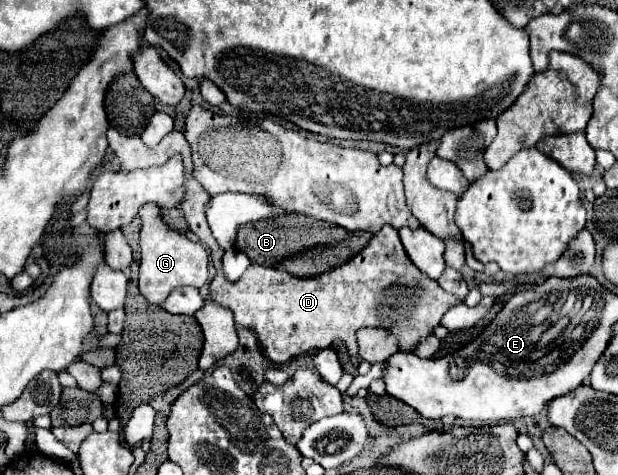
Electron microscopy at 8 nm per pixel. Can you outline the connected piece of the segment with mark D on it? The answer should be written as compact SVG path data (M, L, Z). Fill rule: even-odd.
M109 128L109 146L125 170L159 166L165 164L171 156L183 156L189 178L183 204L177 206L177 210L183 212L185 220L189 222L189 230L211 250L217 274L209 284L207 300L229 308L235 314L235 324L255 330L263 356L273 364L287 364L295 356L311 350L331 348L335 342L343 342L349 356L355 358L355 332L363 326L385 326L385 330L397 338L399 352L413 352L415 346L433 334L433 330L441 324L441 316L449 308L457 306L457 302L461 302L455 294L445 292L437 280L421 274L421 270L409 262L409 256L405 254L405 248L401 246L399 234L393 226L383 226L353 260L321 276L295 278L277 268L251 266L243 278L229 282L225 280L222 270L224 250L213 238L205 218L211 196L201 190L195 178L191 178L193 156L183 132L173 130L155 148L147 148L139 136L123 136L115 128Z

